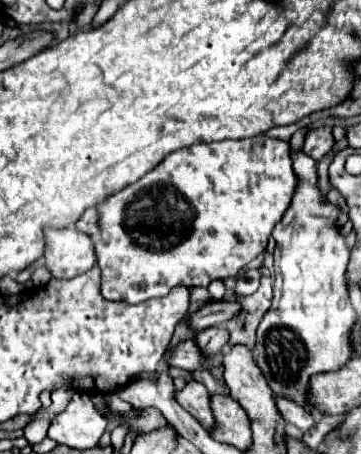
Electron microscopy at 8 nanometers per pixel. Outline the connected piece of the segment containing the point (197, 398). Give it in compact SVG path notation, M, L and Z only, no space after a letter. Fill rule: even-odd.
M188 382L174 396L176 396L178 404L184 410L188 410L204 426L204 430L212 430L212 424L216 426L216 422L212 418L212 408L210 408L210 394L206 392L204 384Z

